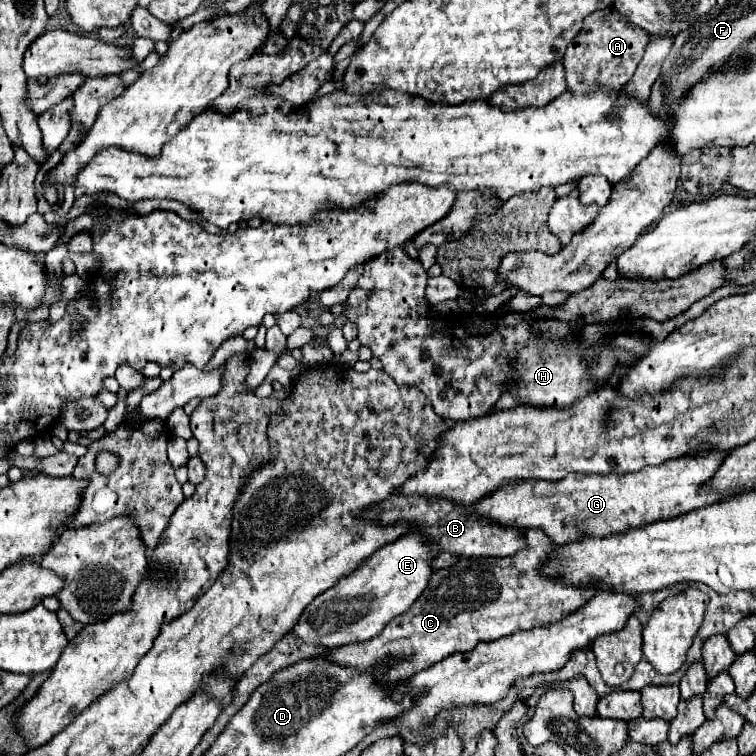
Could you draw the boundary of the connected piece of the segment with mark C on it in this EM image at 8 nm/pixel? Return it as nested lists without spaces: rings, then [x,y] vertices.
[[[526,529],[524,539],[526,549],[510,557],[460,559],[460,563],[452,567],[434,571],[416,603],[406,613],[392,619],[380,635],[362,643],[330,649],[326,659],[358,671],[374,669],[380,685],[390,685],[410,679],[414,673],[456,651],[472,651],[480,641],[558,623],[600,591],[598,585],[572,585],[546,573],[548,559],[558,545],[544,531]]]

